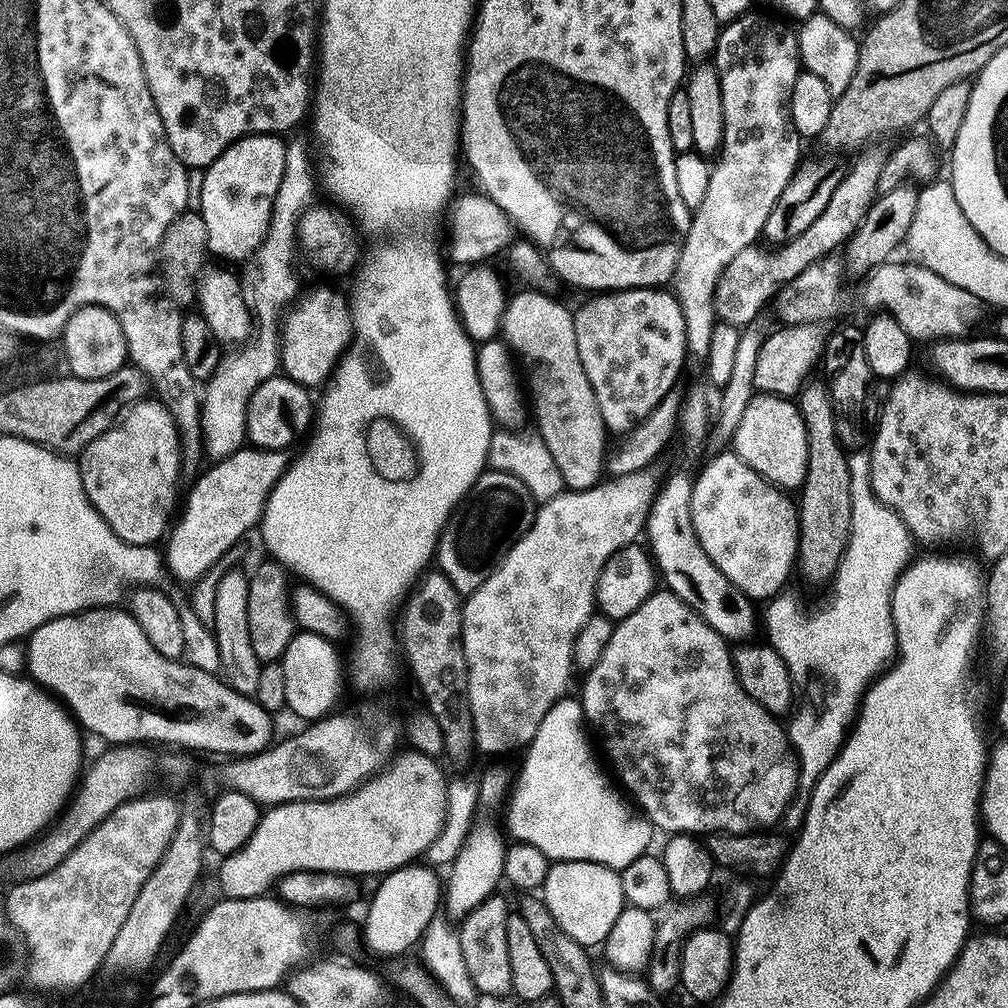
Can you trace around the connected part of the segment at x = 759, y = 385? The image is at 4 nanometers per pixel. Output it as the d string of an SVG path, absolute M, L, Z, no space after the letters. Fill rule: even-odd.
M789 324L787 326L777 327L777 329L777 332L776 329L769 331L768 335L764 337L762 346L758 350L758 363L754 365L754 386L756 387L757 393L760 394L792 398L799 393L809 377L813 375L812 367L815 364L817 367L821 363L824 355L826 332L823 332L823 327L820 324Z

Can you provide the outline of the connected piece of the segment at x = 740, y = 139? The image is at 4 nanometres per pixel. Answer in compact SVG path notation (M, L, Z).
M749 10L737 20L723 25L714 53L714 67L722 86L722 114L724 115L724 133L718 153L718 160L724 164L711 165L710 186L706 186L706 198L702 206L692 212L692 221L684 239L684 249L678 258L674 284L680 288L708 288L714 290L720 281L720 275L742 254L742 250L753 247L761 239L766 218L778 202L782 190L801 163L800 143L802 137L796 131L792 120L792 91L796 79L802 73L800 51L798 50L798 32L795 27L787 28L783 19L763 16L757 10Z

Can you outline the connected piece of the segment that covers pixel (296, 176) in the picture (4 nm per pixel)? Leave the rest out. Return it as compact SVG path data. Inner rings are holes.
M289 139L286 144L286 170L282 174L282 186L278 186L278 194L274 198L264 244L254 257L256 277L252 284L250 280L254 335L239 345L238 350L233 351L236 352L233 356L225 355L221 359L218 370L202 388L200 421L204 427L204 447L207 455L212 455L212 458L229 456L242 447L246 440L246 410L250 398L266 379L266 374L280 368L281 320L286 309L293 303L292 295L300 288L300 280L296 277L296 228L302 213L314 204L312 195L315 192L318 192L318 180L314 175L314 160L312 164L308 157L308 148L302 141Z

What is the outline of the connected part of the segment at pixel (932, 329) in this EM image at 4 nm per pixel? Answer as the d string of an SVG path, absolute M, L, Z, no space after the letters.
M919 262L896 263L880 264L867 273L865 280L868 281L860 292L860 300L868 308L885 308L888 311L885 313L896 320L913 341L935 342L945 338L964 338L983 318L986 305L974 294L970 294L970 290L962 290L962 286L946 282L946 278L934 274L934 270Z

